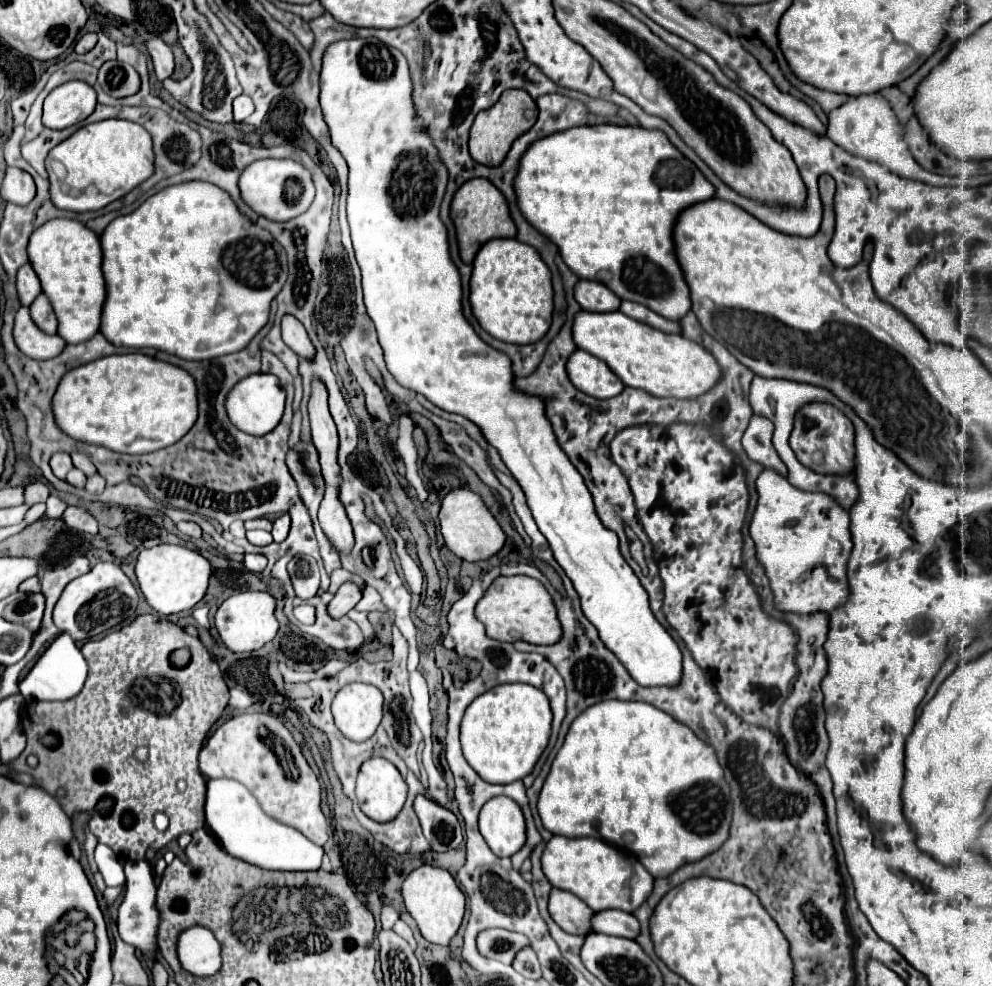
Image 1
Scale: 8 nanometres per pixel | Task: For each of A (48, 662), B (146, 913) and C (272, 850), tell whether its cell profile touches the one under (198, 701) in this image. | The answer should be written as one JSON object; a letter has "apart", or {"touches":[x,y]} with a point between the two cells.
{"A":{"touches":[78,692]},"B":{"touches":[135,860]},"C":{"touches":[204,803]}}

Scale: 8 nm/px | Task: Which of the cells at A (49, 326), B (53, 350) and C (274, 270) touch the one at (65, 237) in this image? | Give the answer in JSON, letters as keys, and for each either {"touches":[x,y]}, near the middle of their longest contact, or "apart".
{"A":{"touches":[53,310]},"B":{"touches":[63,338]},"C":{"touches":[104,281]}}

